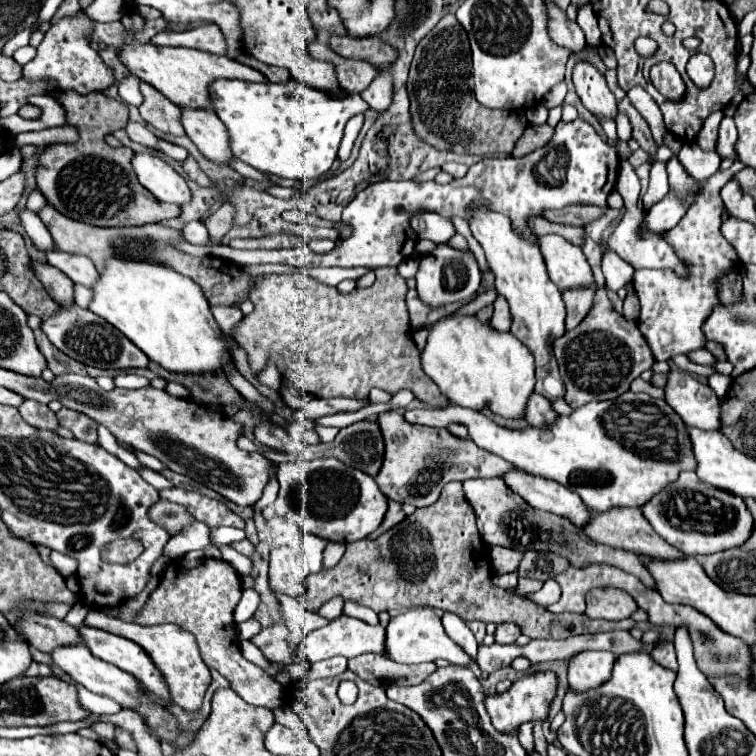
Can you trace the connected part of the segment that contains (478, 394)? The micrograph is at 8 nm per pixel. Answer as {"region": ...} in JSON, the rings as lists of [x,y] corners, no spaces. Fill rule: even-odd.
{"region":[[[450,314],[436,320],[420,354],[424,372],[436,382],[452,404],[482,410],[488,406],[504,418],[524,418],[528,396],[534,392],[534,358],[510,332],[498,332],[474,314]]]}

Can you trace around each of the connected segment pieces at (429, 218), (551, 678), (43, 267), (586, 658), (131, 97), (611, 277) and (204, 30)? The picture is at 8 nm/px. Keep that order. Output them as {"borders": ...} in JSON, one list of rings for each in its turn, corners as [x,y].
{"borders":[[[[418,210],[410,218],[410,226],[418,238],[426,238],[436,244],[448,242],[456,234],[456,230],[448,218],[436,214],[436,212],[430,212],[430,210]]],[[[534,672],[534,674],[522,674],[506,692],[486,696],[484,706],[488,710],[488,716],[492,720],[492,726],[498,732],[512,734],[518,726],[530,720],[544,720],[548,716],[548,706],[556,694],[556,676],[554,672]]],[[[30,260],[30,270],[34,270],[36,278],[42,282],[42,286],[46,288],[46,292],[50,294],[52,300],[56,300],[62,306],[74,302],[72,300],[72,286],[74,286],[74,282],[68,276],[60,274],[60,270],[56,270],[50,264],[38,262],[38,260]]],[[[584,650],[576,654],[568,664],[568,684],[580,692],[600,686],[612,674],[614,660],[612,652]]],[[[130,74],[124,82],[120,82],[118,84],[118,94],[120,94],[120,98],[126,102],[126,104],[130,104],[130,106],[140,106],[142,104],[142,94],[140,94],[140,90],[138,90],[138,80]]],[[[606,252],[602,258],[602,272],[606,276],[606,286],[612,292],[618,292],[624,288],[628,282],[632,282],[634,268],[628,266],[616,252]]],[[[202,24],[184,32],[165,30],[150,42],[156,46],[186,46],[212,54],[226,54],[226,38],[218,24]]]]}

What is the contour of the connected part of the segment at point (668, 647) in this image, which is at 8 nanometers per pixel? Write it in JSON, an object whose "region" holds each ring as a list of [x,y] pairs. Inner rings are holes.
{"region":[[[666,642],[666,644],[658,644],[652,652],[652,658],[660,664],[660,666],[664,666],[664,668],[668,668],[668,670],[678,670],[678,664],[676,664],[676,652],[674,652],[674,646],[672,646],[672,642]]]}

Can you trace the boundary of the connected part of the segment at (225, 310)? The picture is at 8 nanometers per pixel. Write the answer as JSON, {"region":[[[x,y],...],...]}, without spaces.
{"region":[[[210,306],[210,310],[224,334],[230,334],[232,328],[244,318],[244,314],[240,312],[238,306]]]}

